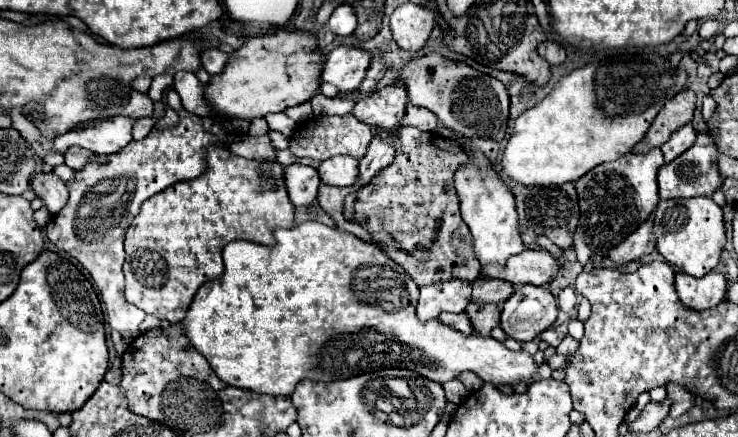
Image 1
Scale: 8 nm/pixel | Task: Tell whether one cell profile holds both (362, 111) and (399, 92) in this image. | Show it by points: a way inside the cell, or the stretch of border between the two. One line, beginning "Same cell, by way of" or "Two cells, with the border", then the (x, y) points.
Same cell, by way of (394, 109)

